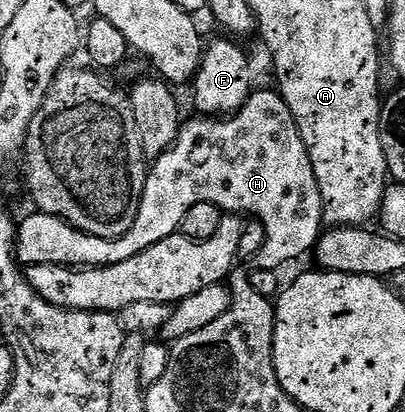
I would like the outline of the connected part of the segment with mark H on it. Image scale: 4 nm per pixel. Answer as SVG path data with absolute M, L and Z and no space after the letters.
M253 90L251 95L245 101L239 111L229 114L227 117L193 117L188 123L185 122L181 126L176 144L169 151L162 153L148 167L148 175L144 178L143 195L139 201L138 215L134 219L134 224L130 227L126 234L116 239L103 239L102 237L94 237L90 233L82 233L78 229L74 229L66 221L62 221L53 215L45 215L43 213L31 213L23 220L19 220L16 229L16 257L21 264L24 265L62 265L63 267L74 267L83 269L85 267L108 267L110 264L120 264L122 261L129 260L130 257L137 256L138 253L144 252L152 245L156 245L158 241L165 240L170 235L177 234L182 217L186 217L186 212L193 205L199 203L209 203L220 208L225 213L243 213L248 217L255 217L258 222L266 229L266 237L268 238L267 246L273 247L276 251L265 249L256 256L254 263L257 268L276 271L280 269L283 263L292 263L295 259L300 259L304 254L311 252L315 248L322 234L322 224L324 223L324 206L322 205L322 193L318 189L318 181L314 177L314 165L310 165L310 157L306 153L306 145L302 141L302 137L298 133L298 125L294 121L294 117L290 113L290 109L286 105L286 101L275 90L258 91Z

